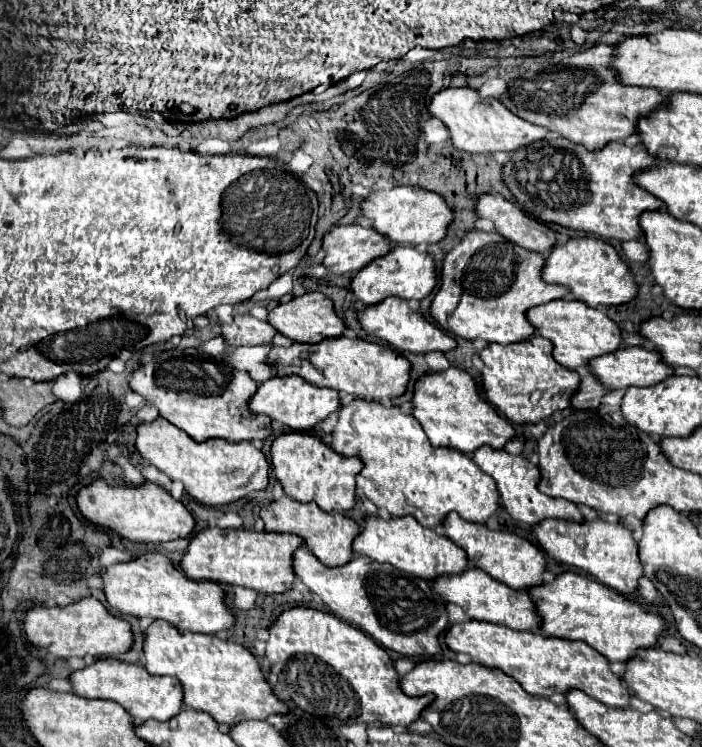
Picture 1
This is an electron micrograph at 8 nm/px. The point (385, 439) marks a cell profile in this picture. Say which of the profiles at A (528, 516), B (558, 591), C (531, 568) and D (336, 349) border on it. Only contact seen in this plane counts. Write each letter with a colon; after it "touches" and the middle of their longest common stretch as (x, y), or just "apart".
A: touches (490, 477)
B: apart
C: touches (462, 518)
D: touches (369, 400)

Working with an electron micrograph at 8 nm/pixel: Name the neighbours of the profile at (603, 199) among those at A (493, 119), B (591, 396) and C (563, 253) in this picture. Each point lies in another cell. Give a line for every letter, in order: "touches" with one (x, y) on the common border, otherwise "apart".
A: touches (532, 143)
B: apart
C: touches (599, 237)

